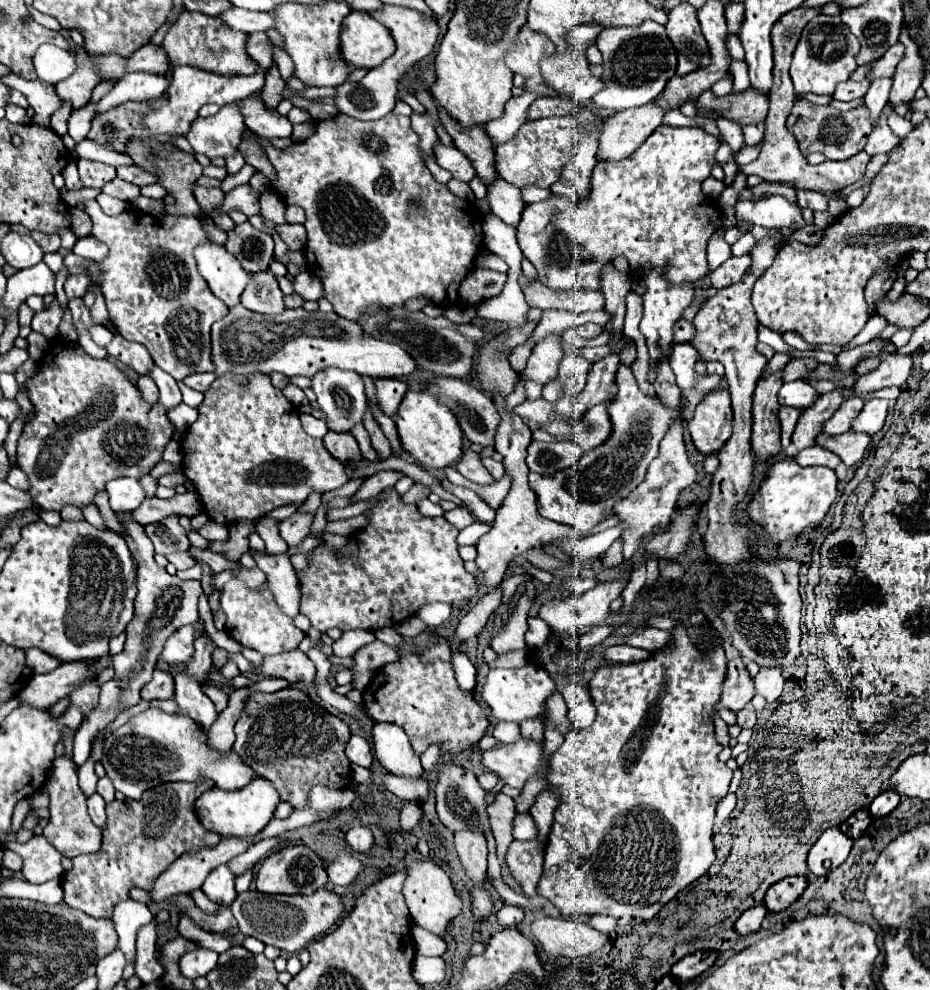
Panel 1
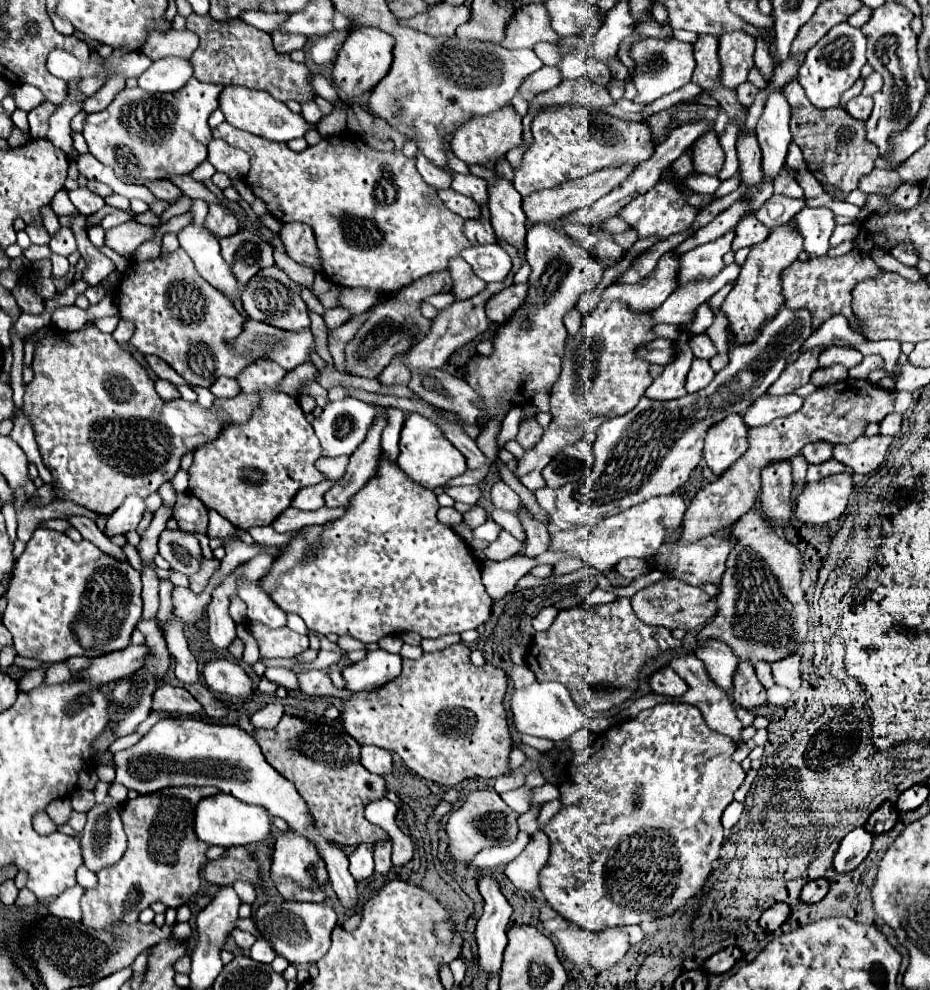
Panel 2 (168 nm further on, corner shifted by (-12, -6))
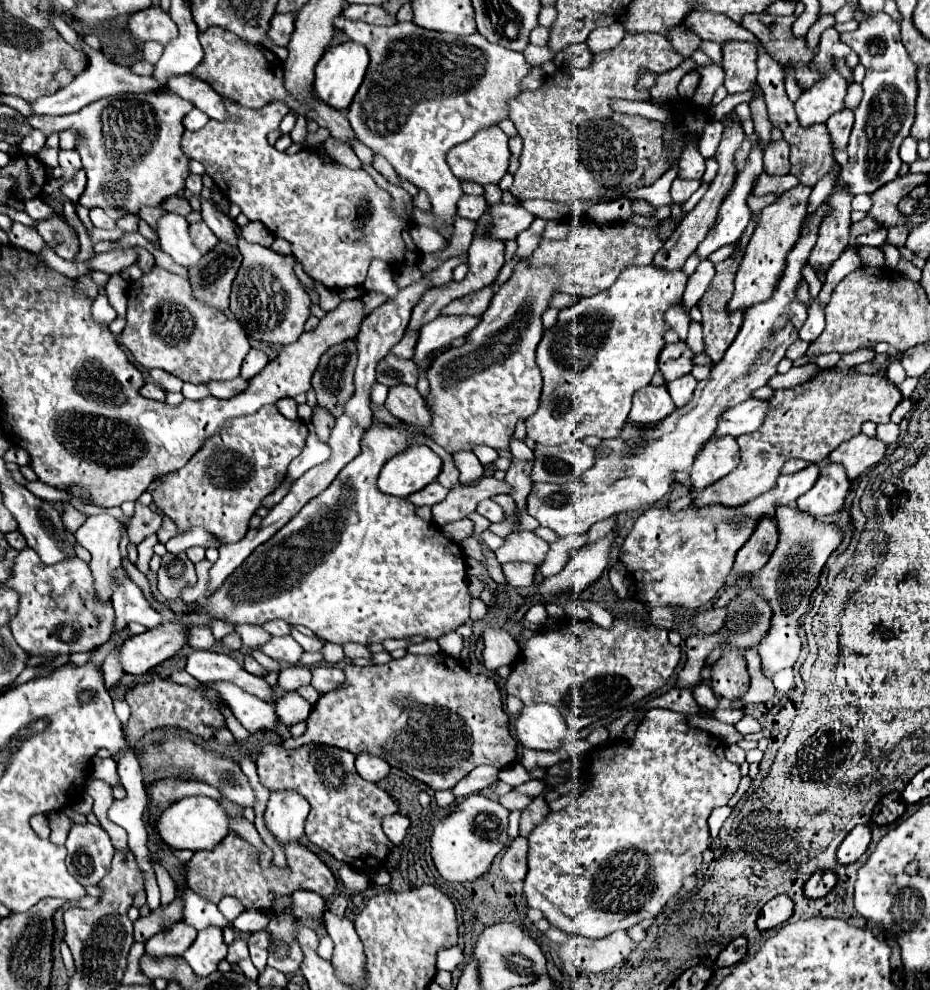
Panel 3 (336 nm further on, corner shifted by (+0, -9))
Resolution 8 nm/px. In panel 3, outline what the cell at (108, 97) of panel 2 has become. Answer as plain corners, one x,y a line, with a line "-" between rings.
32,129
32,132
20,143
20,151
23,154
37,154
45,145
46,139
40,130

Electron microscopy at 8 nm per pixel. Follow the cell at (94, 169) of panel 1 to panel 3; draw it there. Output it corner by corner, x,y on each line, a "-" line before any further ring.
78,170
74,176
72,176
72,180
68,180
68,182
64,182
62,184
62,194
66,196
66,198
70,198
72,202
76,202
78,198
80,198
80,194
84,192
84,186
86,186
86,174
84,174
84,170

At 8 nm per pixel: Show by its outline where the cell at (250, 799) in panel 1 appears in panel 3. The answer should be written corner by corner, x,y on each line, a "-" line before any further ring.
188,796
188,798
174,802
172,806
168,806
162,812
162,816
156,818
154,828
166,846
170,846
174,850
186,848
192,852
212,850
230,830
226,810
216,800
206,798
206,796

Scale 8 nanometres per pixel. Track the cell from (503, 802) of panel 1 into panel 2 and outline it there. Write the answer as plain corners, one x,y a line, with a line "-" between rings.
532,807
530,811
522,813
522,815
518,817
518,829
524,831
524,833
528,833
528,835
534,835
534,833
540,829
538,823
536,823
538,813
540,813
540,807

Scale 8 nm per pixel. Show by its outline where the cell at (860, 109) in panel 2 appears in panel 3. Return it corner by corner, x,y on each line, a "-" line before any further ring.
846,108
840,114
832,114
832,118
828,118
826,128
828,128
834,150
842,150
848,146
852,124
854,124
854,114

